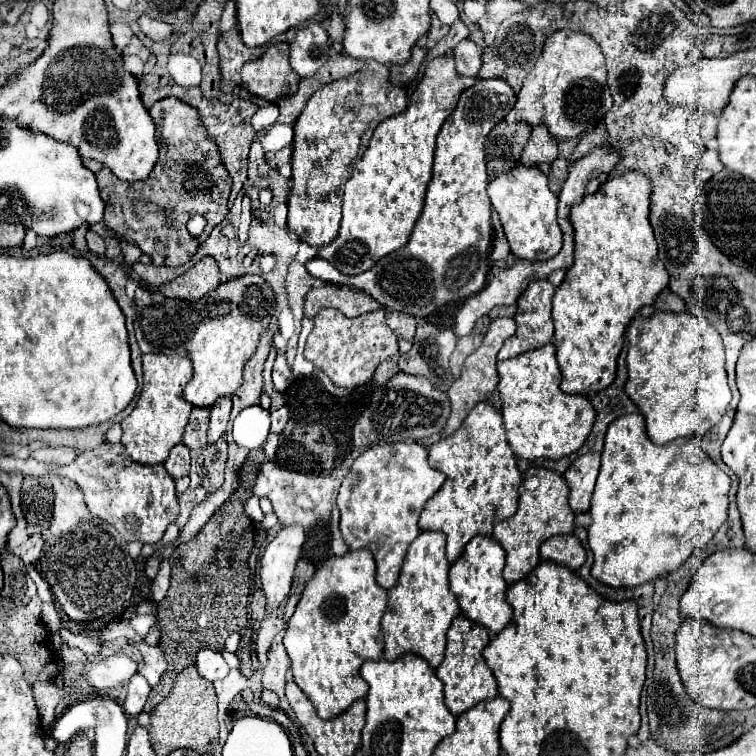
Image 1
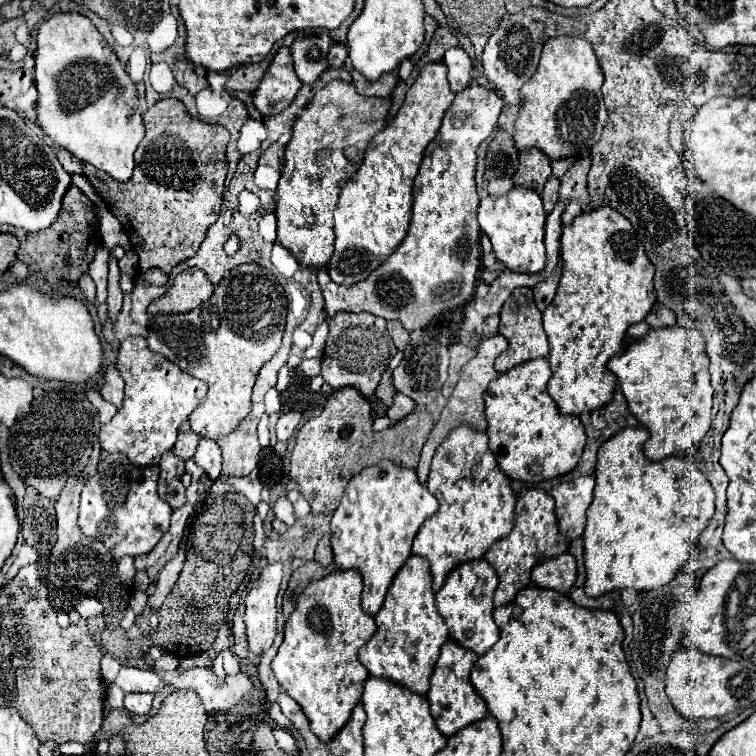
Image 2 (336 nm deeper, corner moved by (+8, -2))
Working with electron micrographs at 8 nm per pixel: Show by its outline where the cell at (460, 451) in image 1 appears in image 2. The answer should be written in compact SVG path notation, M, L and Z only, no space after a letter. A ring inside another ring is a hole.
M468 424L454 428L448 438L438 446L426 488L438 500L440 508L432 518L422 524L420 532L414 538L412 552L430 562L432 590L438 592L446 576L454 568L464 562L482 558L492 542L512 532L516 496L512 492L510 480L494 462L494 456L488 448L488 436L484 432L472 430ZM456 464L460 464L458 474L462 476L456 476Z

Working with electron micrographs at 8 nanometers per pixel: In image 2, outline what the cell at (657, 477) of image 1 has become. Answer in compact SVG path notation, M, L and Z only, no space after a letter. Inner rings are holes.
M626 428L604 442L598 450L594 502L587 510L586 530L582 536L586 564L584 588L588 596L602 596L622 588L644 592L668 584L688 562L700 534L714 516L714 490L692 460L684 456L670 456L660 462L648 460L642 452L646 440L648 432L644 428Z

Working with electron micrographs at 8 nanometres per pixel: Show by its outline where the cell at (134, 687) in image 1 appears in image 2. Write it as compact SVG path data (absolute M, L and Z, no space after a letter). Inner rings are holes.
M126 694L124 696L124 706L132 712L132 714L148 714L148 710L152 708L152 694Z

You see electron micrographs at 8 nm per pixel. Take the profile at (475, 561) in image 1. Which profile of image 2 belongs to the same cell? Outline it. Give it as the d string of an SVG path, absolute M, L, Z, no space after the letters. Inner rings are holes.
M480 558L458 566L446 578L446 584L442 586L442 590L436 594L436 610L444 618L450 630L450 638L462 644L464 648L470 648L478 656L488 652L498 642L498 636L500 636L500 630L492 618L492 610L494 610L492 596L496 586L498 586L496 570L484 558Z

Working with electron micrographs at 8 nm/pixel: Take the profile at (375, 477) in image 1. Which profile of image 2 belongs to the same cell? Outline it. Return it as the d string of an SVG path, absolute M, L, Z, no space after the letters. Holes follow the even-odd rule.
M390 460L364 468L348 482L340 506L332 514L332 550L340 570L352 568L362 574L362 608L366 614L374 616L380 610L392 578L412 554L414 536L436 510L436 498L418 482L416 472Z

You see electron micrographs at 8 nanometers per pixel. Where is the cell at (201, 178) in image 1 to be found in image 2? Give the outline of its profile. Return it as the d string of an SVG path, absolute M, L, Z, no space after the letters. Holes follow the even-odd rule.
M176 98L156 102L142 118L146 134L136 148L136 168L128 182L116 182L90 164L84 164L82 174L124 226L140 258L140 268L160 268L170 274L176 264L198 252L208 228L218 220L230 132L224 126L192 118Z

